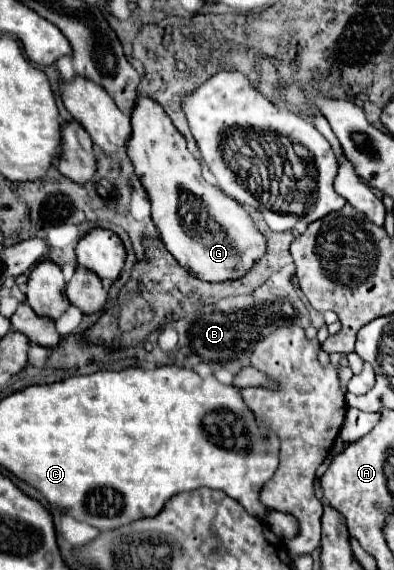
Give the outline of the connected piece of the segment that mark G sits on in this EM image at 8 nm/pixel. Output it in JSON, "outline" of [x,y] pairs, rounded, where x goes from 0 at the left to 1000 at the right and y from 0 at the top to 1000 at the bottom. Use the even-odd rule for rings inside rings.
{"outline":[[[350,170],[335,195],[325,275],[386,353],[386,388],[421,440],[492,486],[528,496],[619,486],[675,444],[675,419],[640,377],[513,311],[513,289],[472,258],[421,195],[376,170]]]}

